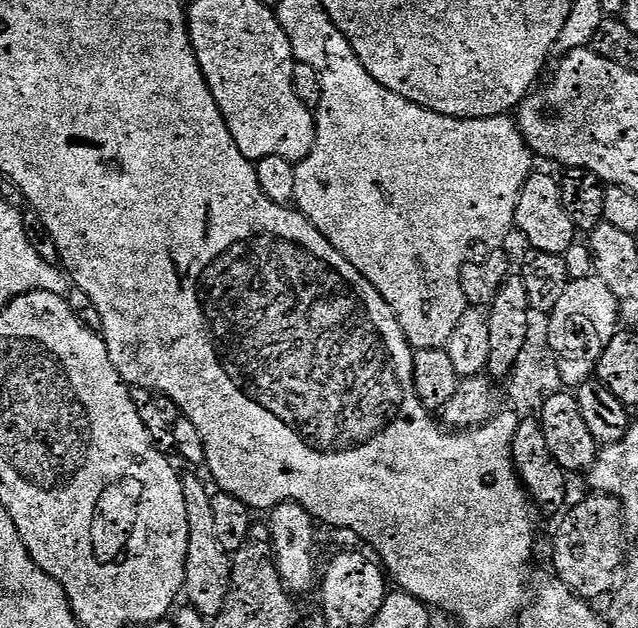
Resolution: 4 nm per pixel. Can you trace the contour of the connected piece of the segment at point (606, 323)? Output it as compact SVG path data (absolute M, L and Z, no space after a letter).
M588 274L577 279L574 277L560 289L549 315L551 321L545 324L545 331L559 362L562 383L567 386L578 386L592 379L595 365L598 364L605 346L609 346L609 342L621 328L616 296L597 275Z

